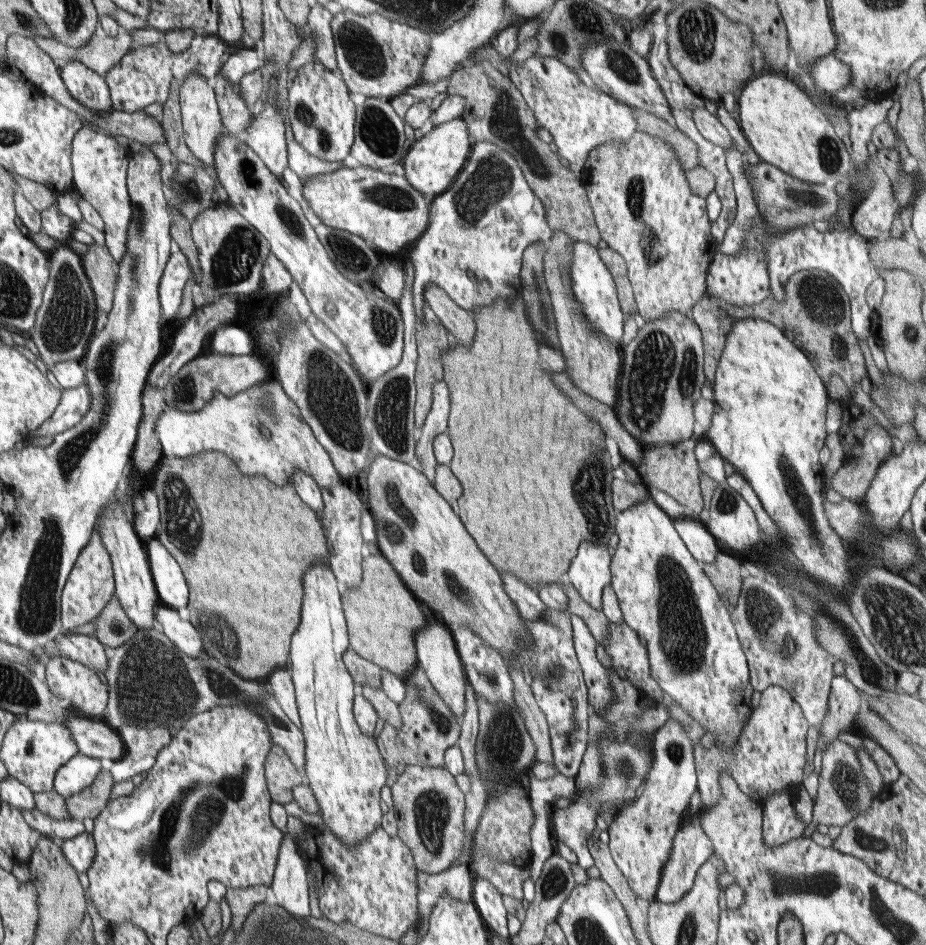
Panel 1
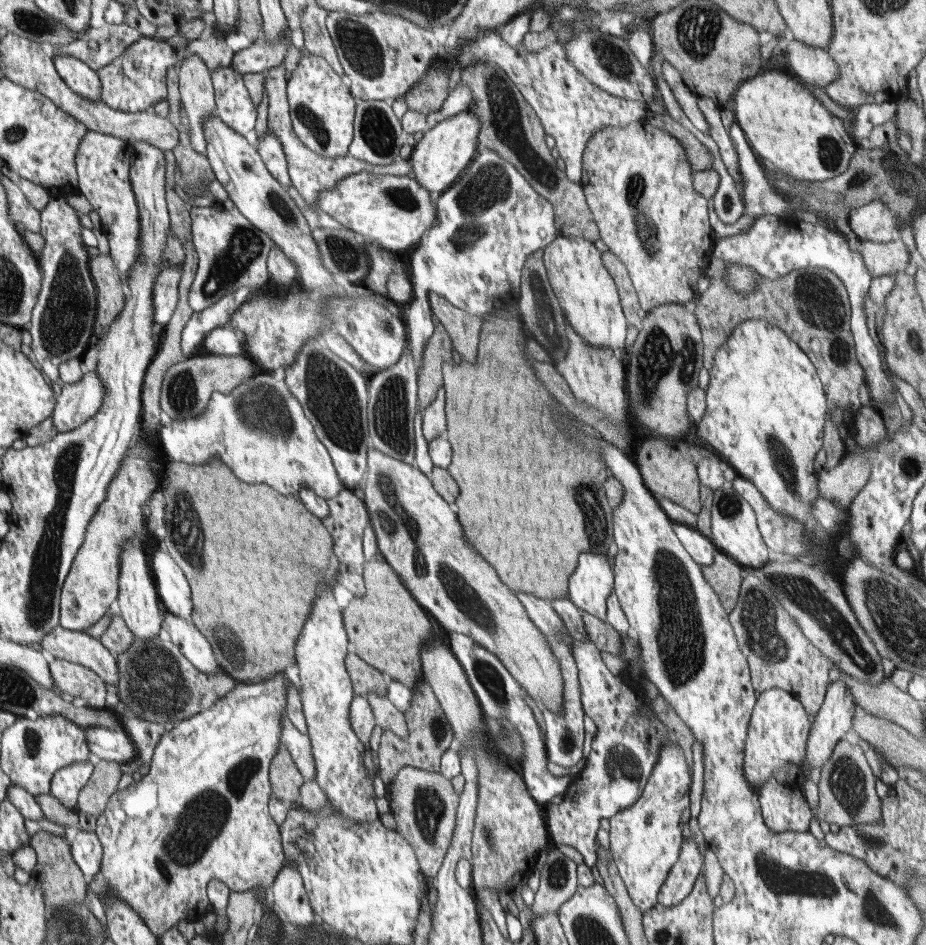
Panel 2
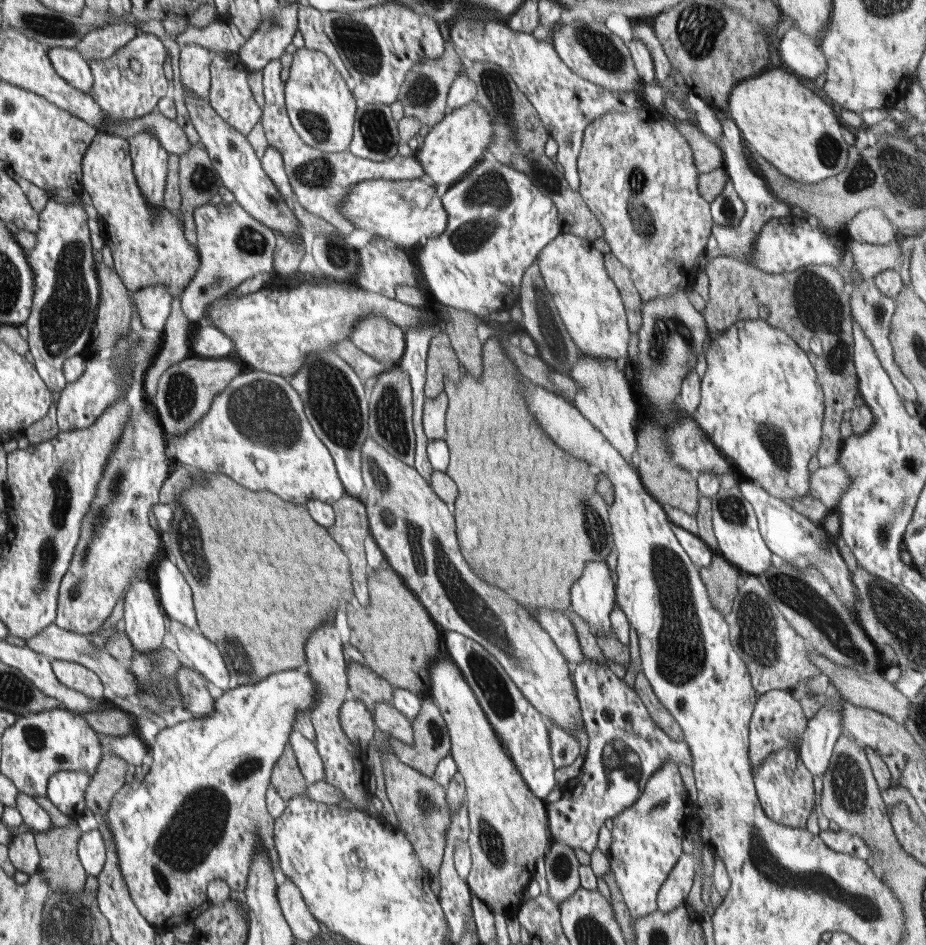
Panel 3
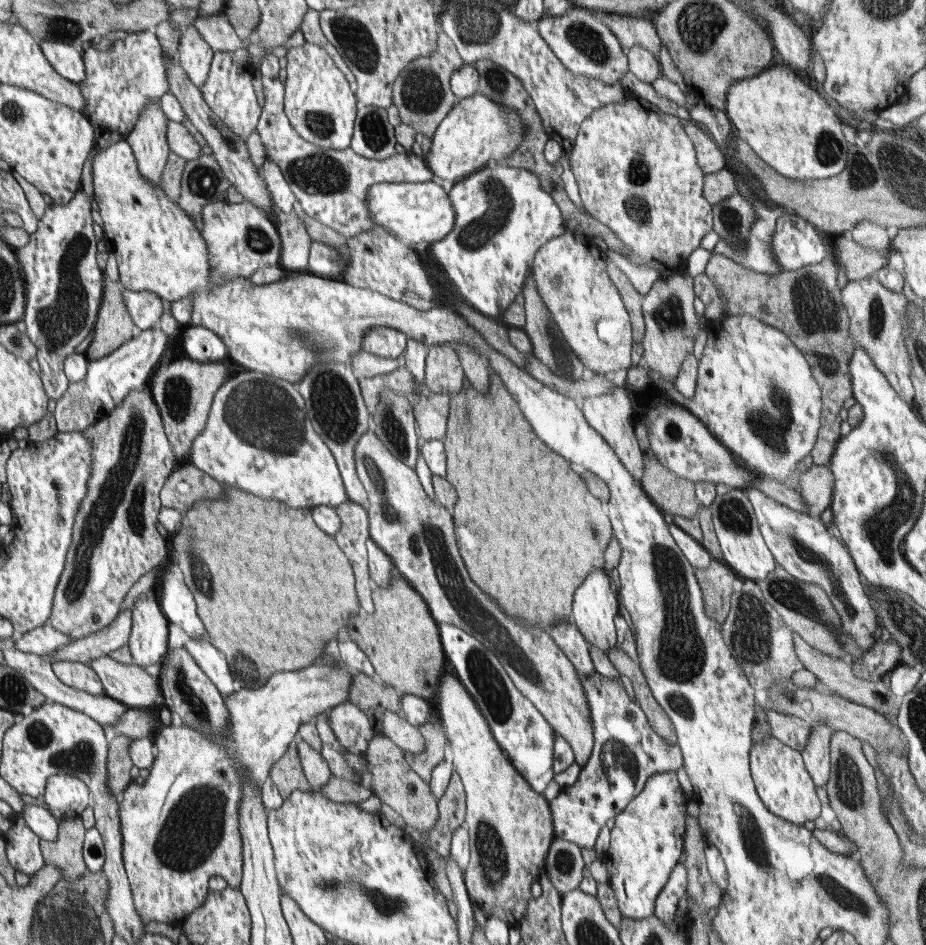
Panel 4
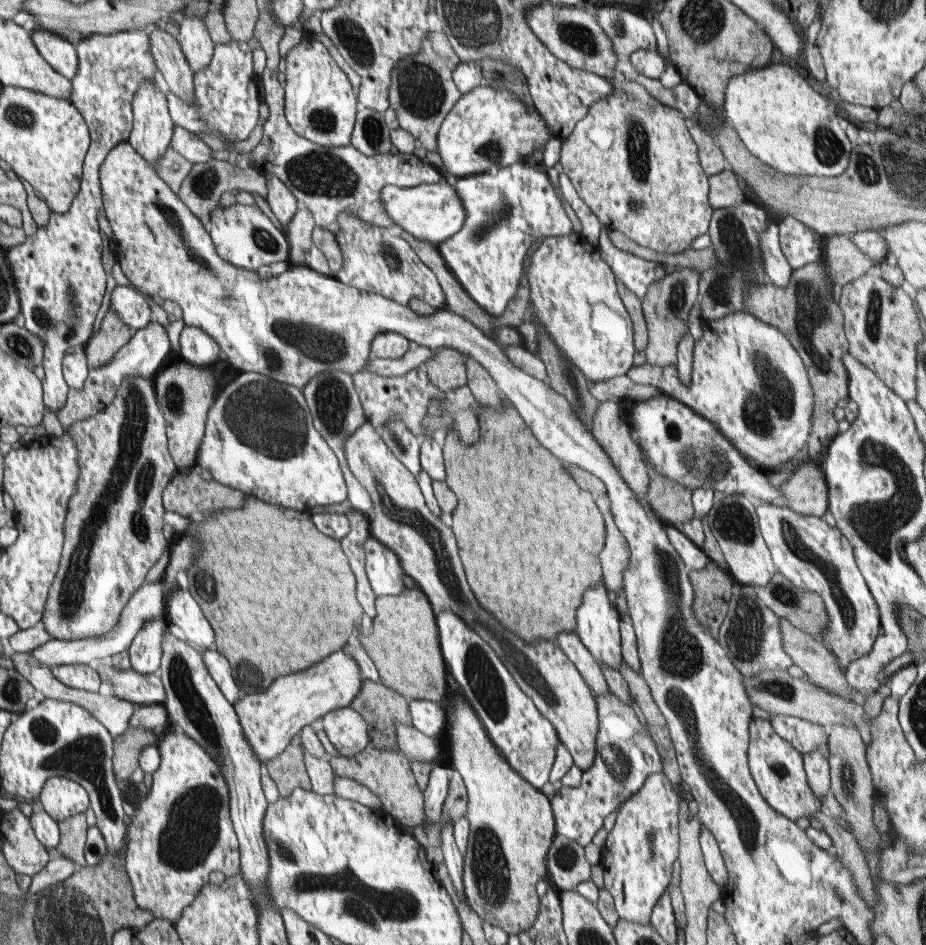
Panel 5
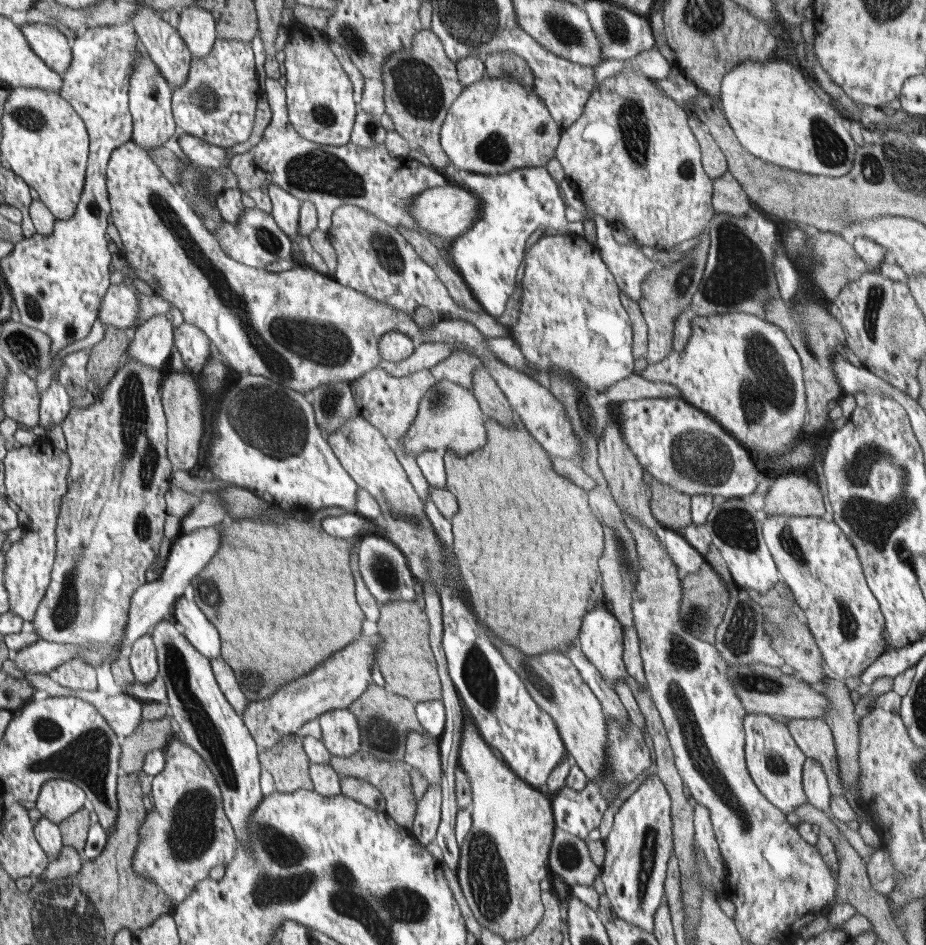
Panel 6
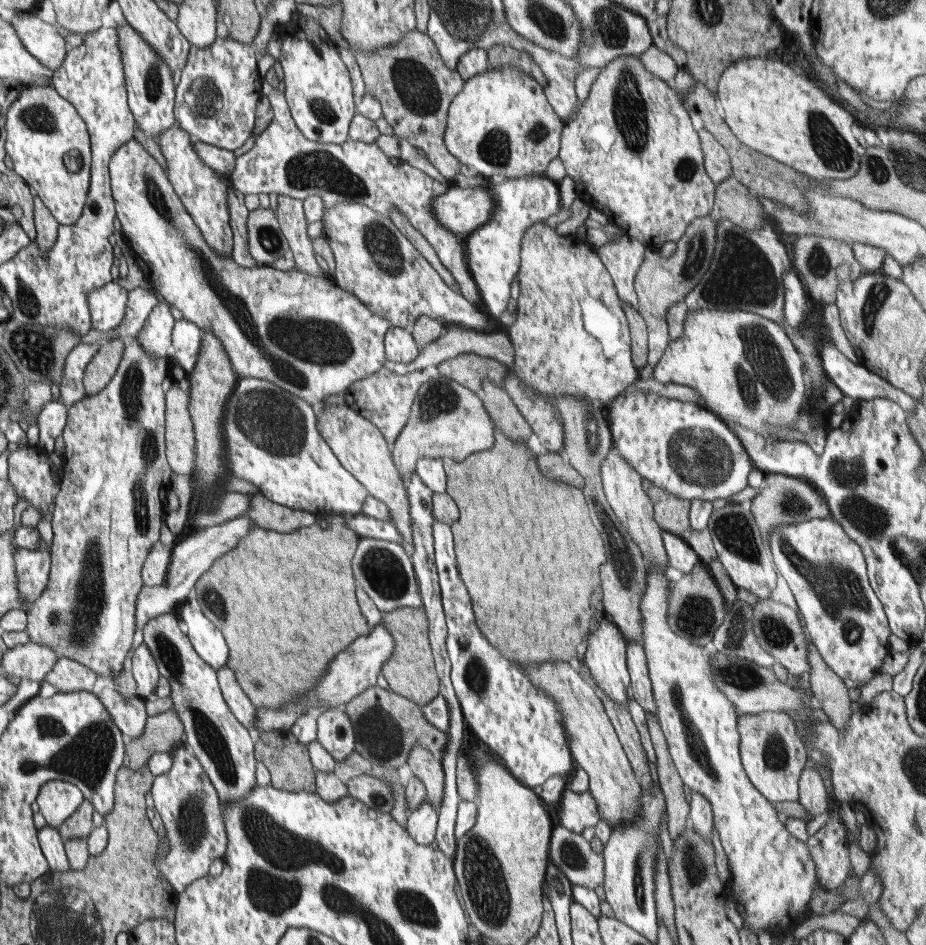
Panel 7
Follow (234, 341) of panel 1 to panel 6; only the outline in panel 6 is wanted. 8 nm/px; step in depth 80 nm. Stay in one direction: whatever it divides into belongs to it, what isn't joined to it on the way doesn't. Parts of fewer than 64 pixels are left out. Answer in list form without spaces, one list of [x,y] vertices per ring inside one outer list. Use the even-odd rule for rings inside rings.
[[[184,322],[173,331],[174,344],[186,369],[199,374],[210,363],[211,340],[197,326]]]

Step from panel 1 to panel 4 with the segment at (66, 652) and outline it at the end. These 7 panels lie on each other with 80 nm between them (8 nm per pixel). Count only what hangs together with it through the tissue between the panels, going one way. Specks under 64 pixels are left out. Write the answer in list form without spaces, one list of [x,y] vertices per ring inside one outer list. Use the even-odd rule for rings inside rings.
[[[50,622],[46,625],[38,626],[34,630],[30,630],[26,634],[15,635],[15,647],[25,653],[39,654],[47,657],[53,654],[55,650],[59,650],[61,646],[74,641],[71,638],[56,630]],[[109,655],[99,656],[88,664],[103,679],[104,695],[129,708],[154,707],[158,696],[163,696],[157,675],[138,664],[125,665]]]

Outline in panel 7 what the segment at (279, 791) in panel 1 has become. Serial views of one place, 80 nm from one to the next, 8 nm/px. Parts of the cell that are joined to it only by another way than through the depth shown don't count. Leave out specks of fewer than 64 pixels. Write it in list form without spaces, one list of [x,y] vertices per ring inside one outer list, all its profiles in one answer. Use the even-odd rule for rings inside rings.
[[[276,730],[268,732],[255,739],[255,758],[267,767],[271,775],[271,785],[278,790],[298,792],[306,791],[314,793],[316,790],[316,772],[311,764],[307,746],[301,744],[290,734],[290,731]]]

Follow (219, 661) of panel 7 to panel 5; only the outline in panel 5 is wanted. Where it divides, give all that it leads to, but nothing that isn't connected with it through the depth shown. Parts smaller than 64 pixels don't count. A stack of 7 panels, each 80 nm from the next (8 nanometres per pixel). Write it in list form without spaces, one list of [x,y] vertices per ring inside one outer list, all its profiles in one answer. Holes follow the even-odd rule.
[[[178,587],[169,594],[165,614],[167,622],[181,628],[191,644],[202,650],[216,650],[214,629],[188,589]]]

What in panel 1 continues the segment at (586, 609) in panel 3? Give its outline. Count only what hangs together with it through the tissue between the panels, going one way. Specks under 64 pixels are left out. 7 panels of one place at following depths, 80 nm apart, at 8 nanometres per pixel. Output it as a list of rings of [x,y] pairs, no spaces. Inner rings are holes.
[[[584,541],[572,558],[566,572],[565,581],[570,582],[577,593],[593,608],[602,609],[602,593],[606,585],[611,584],[611,555],[612,551],[608,545],[594,544]]]

